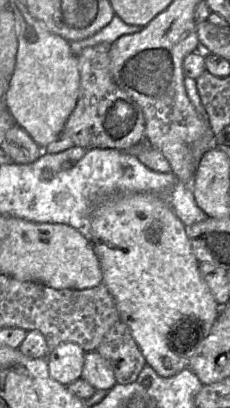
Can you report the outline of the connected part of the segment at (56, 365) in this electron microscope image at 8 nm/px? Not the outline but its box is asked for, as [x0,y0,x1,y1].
[47,343,85,386]

